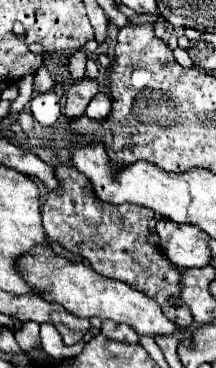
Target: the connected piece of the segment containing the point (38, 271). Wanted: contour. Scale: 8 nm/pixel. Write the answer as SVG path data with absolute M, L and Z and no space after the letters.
M36 246L32 248L22 260L20 260L20 272L24 280L30 286L36 286L40 290L40 296L48 302L62 304L70 314L78 318L100 318L100 320L112 320L116 324L128 324L136 330L138 336L174 336L182 332L180 326L176 326L170 318L164 316L160 306L152 302L146 294L140 294L132 286L120 282L120 280L108 280L94 272L92 268L84 264L68 262L66 258L54 254L50 248Z

